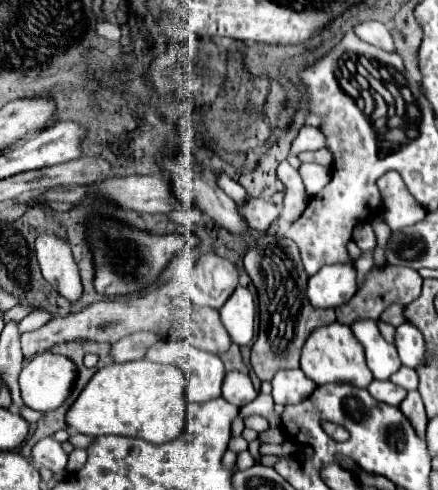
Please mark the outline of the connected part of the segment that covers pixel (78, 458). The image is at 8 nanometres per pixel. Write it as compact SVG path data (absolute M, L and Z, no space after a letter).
M75 449L71 455L69 455L69 465L67 465L67 473L75 473L77 469L81 469L87 461L87 451L83 449Z

